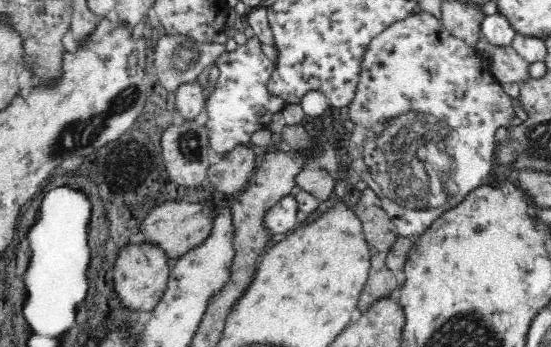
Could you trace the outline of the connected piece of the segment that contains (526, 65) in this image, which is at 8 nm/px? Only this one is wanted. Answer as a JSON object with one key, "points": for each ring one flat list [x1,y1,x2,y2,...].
{"points":[[512,46,490,47,490,53,493,54,492,66,490,72,495,80,503,83,526,83,531,80,530,63,521,58]]}

